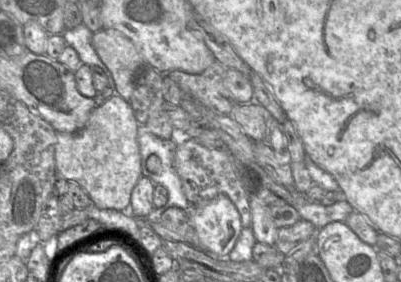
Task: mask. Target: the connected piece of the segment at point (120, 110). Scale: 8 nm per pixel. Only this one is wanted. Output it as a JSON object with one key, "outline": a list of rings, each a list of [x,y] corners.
{"outline":[[[118,94],[113,95],[91,112],[84,128],[74,133],[57,133],[57,172],[80,185],[97,208],[128,211],[132,190],[143,175],[138,127],[130,103]]]}

